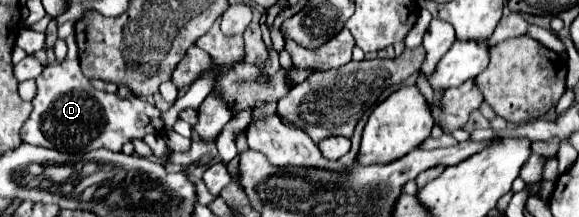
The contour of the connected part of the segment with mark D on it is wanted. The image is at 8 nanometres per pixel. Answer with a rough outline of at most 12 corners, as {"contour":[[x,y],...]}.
{"contour":[[66,60],[36,78],[22,142],[66,154],[162,134],[162,112]]}

